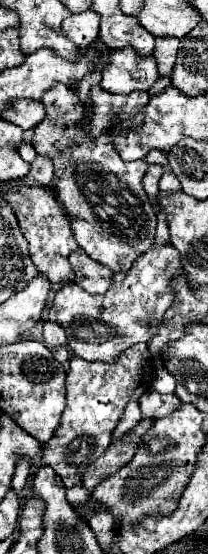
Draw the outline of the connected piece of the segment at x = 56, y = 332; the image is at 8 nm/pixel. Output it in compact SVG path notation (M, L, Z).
M44 322L43 343L49 348L67 344L66 332L57 323Z

